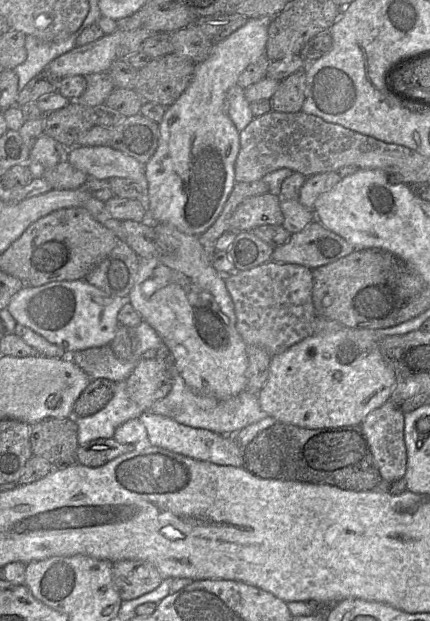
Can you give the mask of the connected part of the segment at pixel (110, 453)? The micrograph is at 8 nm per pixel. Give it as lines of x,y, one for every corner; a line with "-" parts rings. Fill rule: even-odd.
113,438
96,439
78,447
76,463
90,468
97,468
136,448
137,446
132,444
120,444

